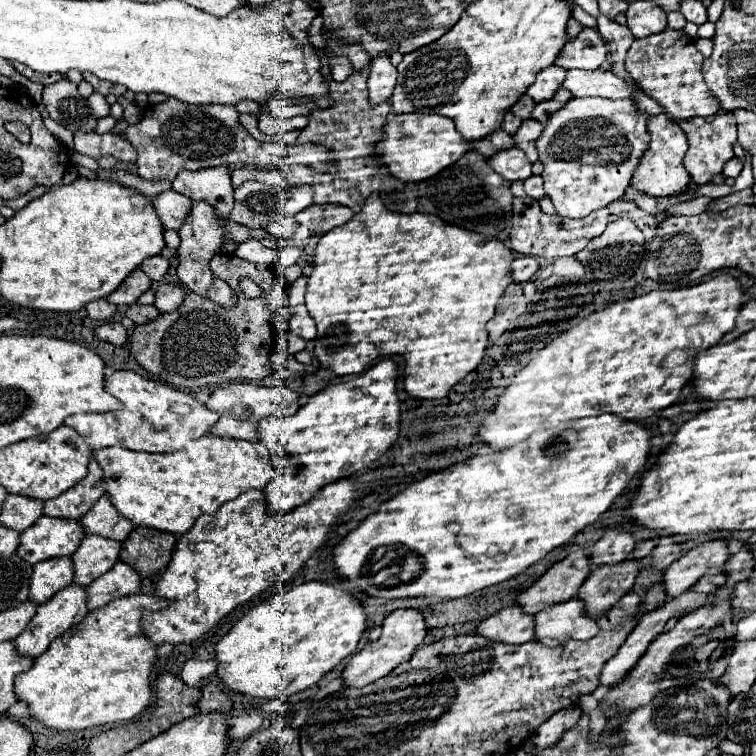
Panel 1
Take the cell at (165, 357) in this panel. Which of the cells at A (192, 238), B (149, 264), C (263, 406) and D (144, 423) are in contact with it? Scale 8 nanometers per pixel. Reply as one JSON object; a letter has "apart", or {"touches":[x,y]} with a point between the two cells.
{"A":{"touches":[214,300]},"B":"apart","C":{"touches":[243,381]},"D":{"touches":[170,384]}}

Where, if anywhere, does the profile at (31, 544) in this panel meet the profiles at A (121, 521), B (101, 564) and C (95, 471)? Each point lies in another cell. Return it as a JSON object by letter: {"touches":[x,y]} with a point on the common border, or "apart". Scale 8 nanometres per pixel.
{"A":{"touches":[83,526]},"B":{"touches":[78,547]},"C":{"touches":[61,517]}}

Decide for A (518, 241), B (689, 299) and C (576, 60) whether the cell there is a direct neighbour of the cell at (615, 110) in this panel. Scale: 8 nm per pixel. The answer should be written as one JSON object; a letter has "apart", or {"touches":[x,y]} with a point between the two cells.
{"A":{"touches":[579,217]},"B":"apart","C":"apart"}

